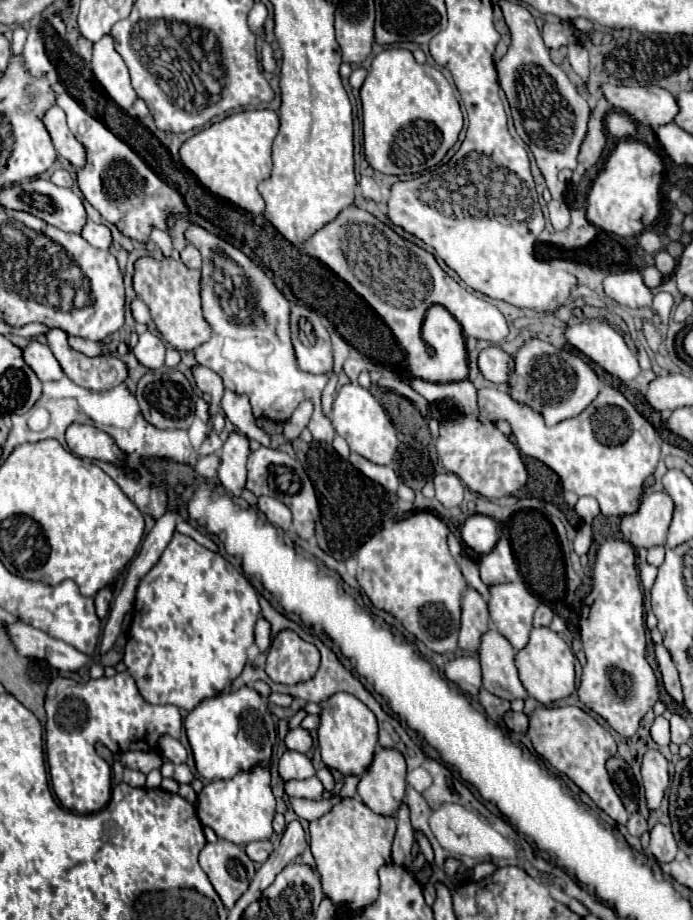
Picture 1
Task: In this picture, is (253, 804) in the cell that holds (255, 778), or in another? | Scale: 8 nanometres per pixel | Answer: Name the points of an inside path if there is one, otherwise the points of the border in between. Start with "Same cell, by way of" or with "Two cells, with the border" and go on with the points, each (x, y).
Same cell, by way of (254, 791)

